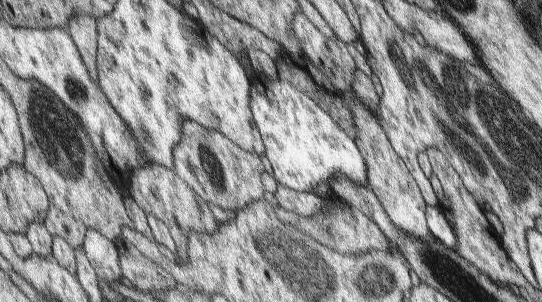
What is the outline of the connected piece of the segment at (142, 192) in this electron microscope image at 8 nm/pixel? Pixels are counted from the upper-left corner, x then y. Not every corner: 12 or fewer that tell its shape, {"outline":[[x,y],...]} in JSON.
{"outline":[[163,165],[138,168],[130,191],[146,213],[185,237],[216,233],[212,204]]}

